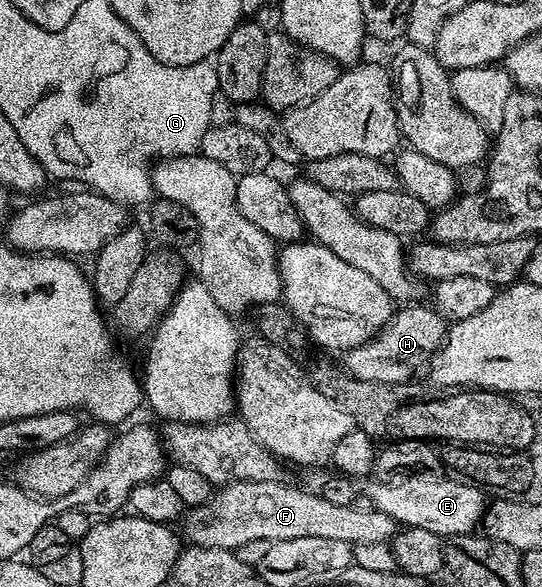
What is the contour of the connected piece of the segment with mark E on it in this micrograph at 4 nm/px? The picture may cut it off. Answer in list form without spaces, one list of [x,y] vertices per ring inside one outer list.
[[[412,475],[401,479],[374,479],[365,487],[373,508],[384,511],[399,526],[432,531],[442,538],[474,533],[483,524],[488,497],[474,484],[453,482],[445,475]]]

